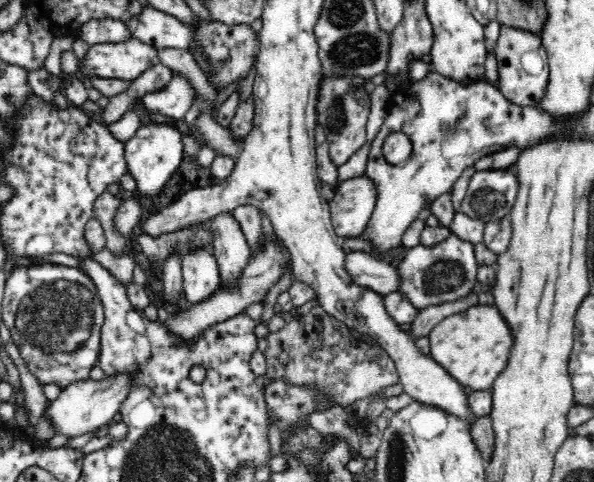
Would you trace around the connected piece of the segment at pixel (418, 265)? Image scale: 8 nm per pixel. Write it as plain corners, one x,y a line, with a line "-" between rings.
450,234
446,240
431,247
418,245
406,248
402,257
397,266
396,291
400,291
419,311
429,306
462,300
474,290
479,268
474,245
458,239
456,235

